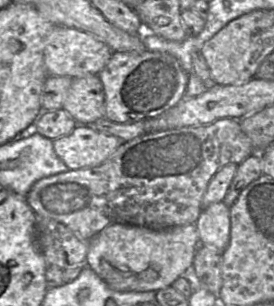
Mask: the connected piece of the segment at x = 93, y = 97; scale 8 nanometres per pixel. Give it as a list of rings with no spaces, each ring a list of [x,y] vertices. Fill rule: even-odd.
[[[86,75],[74,78],[62,109],[78,125],[91,125],[98,119],[105,118],[105,95],[99,76]]]

